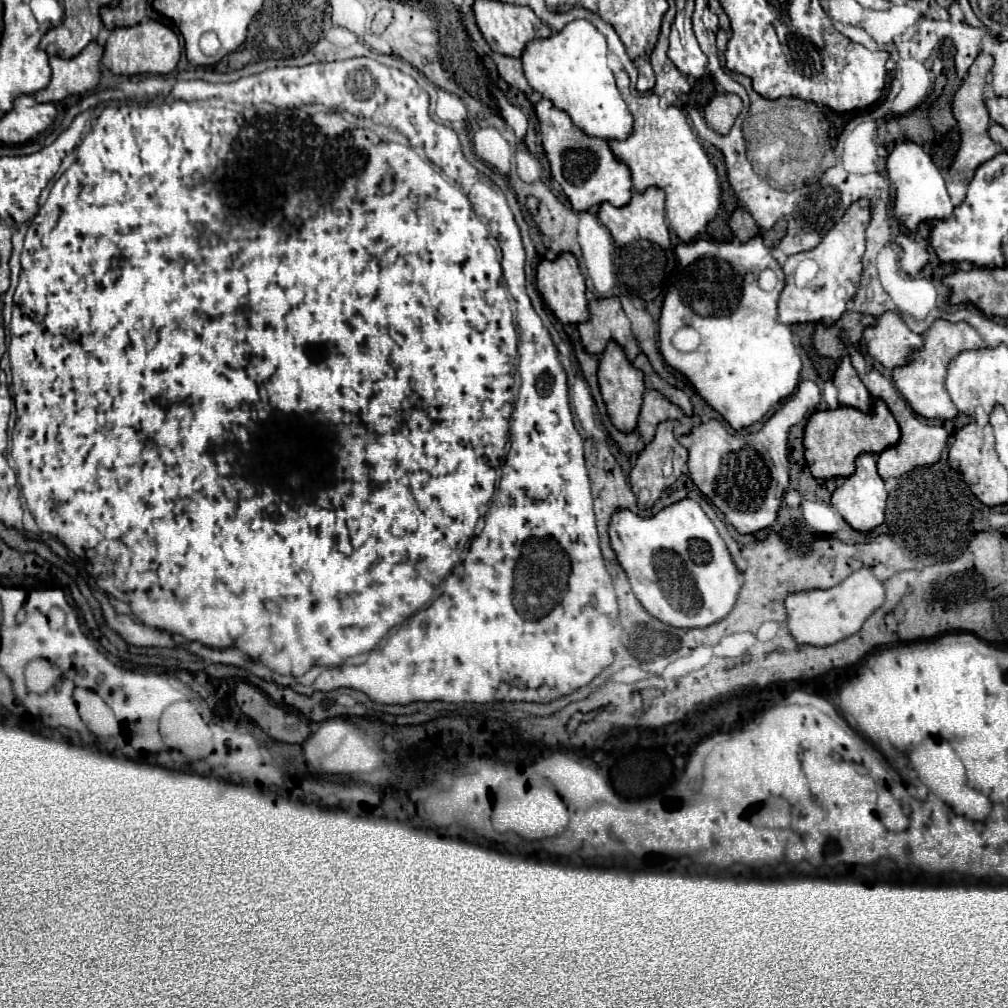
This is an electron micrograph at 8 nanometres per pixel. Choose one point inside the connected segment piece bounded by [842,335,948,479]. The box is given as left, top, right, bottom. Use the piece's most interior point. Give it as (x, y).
(920, 444)

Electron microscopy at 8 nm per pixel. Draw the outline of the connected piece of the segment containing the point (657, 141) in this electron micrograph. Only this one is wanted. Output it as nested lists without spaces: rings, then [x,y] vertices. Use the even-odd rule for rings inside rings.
[[[626,71],[616,73],[618,89],[634,115],[634,133],[626,141],[610,141],[610,149],[630,167],[632,187],[636,193],[644,193],[648,187],[658,187],[666,193],[666,217],[670,227],[682,241],[690,243],[706,229],[720,207],[720,183],[716,169],[702,149],[686,115],[678,107],[662,109],[658,105],[658,95],[654,93],[640,97],[630,95],[626,79]]]

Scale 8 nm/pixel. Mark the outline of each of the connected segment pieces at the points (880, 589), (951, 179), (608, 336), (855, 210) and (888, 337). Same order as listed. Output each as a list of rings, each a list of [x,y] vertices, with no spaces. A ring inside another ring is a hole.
[[[860,569],[832,589],[824,589],[824,591],[814,589],[806,593],[788,595],[786,597],[786,609],[788,609],[786,625],[798,643],[824,647],[824,645],[838,643],[858,633],[864,621],[876,609],[880,609],[884,601],[886,601],[884,583],[878,581],[868,569]]]
[[[980,53],[974,61],[974,65],[970,67],[968,71],[968,77],[964,79],[962,87],[958,89],[958,93],[954,95],[954,103],[952,103],[952,111],[954,111],[954,117],[958,121],[958,127],[960,127],[960,149],[958,149],[958,155],[952,163],[952,167],[948,169],[946,173],[946,189],[948,189],[948,195],[952,199],[952,205],[960,205],[966,197],[966,187],[970,183],[970,179],[974,177],[974,171],[980,163],[992,159],[996,153],[1000,153],[1000,145],[994,143],[990,137],[988,137],[988,125],[990,125],[990,117],[988,117],[988,109],[984,105],[984,87],[986,87],[986,75],[988,71],[992,69],[994,65],[994,59],[986,53]]]
[[[618,297],[590,301],[590,319],[586,323],[580,323],[578,331],[582,345],[592,355],[600,355],[608,341],[616,341],[618,345],[622,345],[630,361],[634,361],[640,353],[638,343],[630,331],[630,321],[624,315]]]
[[[858,199],[852,203],[844,217],[820,239],[818,247],[796,253],[786,259],[784,263],[784,275],[786,275],[786,287],[780,293],[778,301],[778,311],[780,311],[780,321],[786,325],[792,323],[824,323],[824,325],[834,325],[842,313],[846,311],[848,301],[856,295],[858,283],[862,279],[862,255],[864,255],[864,231],[866,225],[870,223],[872,213],[870,213],[870,199]],[[802,259],[814,259],[818,263],[818,273],[816,277],[806,283],[804,287],[796,287],[794,283],[794,273],[796,267]]]
[[[884,313],[874,327],[864,331],[866,353],[870,359],[882,363],[886,369],[904,367],[912,353],[924,347],[922,335],[912,333],[898,313]]]

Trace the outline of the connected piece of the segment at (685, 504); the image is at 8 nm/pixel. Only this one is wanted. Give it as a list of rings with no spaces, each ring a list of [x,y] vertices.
[[[682,499],[652,517],[638,517],[636,513],[622,509],[622,513],[614,513],[614,521],[610,521],[608,533],[610,545],[630,579],[634,595],[658,621],[676,629],[696,629],[722,621],[734,609],[742,585],[740,571],[714,523],[696,501]]]

